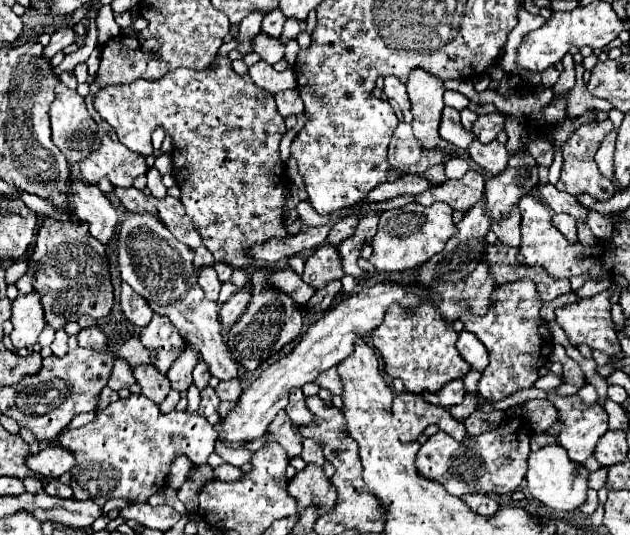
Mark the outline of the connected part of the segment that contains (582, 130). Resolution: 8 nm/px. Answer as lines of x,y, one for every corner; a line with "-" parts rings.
593,121
593,123
585,123
581,125
577,131
571,133
571,137
563,143
563,169
561,169
561,177
557,181
557,189
559,191
567,191
571,195
577,193
589,193
601,201
611,199
611,181
599,171
597,163
595,163
595,153
601,147
601,141
605,135
609,135
613,131
613,123
611,121

